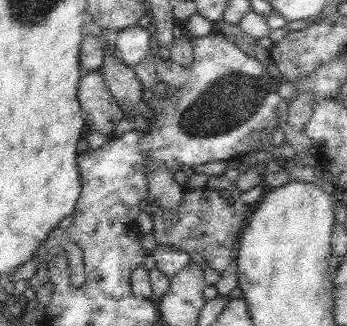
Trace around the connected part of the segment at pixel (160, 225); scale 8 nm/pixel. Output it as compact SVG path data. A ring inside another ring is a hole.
M216 187L189 190L185 189L180 208L169 214L159 208L153 215L153 234L161 245L172 245L188 254L197 252L202 255L206 265L222 274L231 264L237 249L237 242L250 214L250 209L242 199L223 198Z

